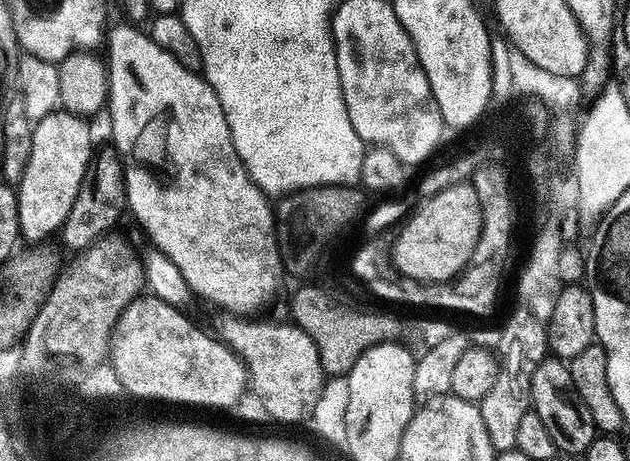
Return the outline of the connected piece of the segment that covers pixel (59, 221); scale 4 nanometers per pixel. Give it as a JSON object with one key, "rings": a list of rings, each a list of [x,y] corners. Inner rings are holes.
{"rings":[[[54,110],[34,121],[31,149],[17,185],[19,235],[24,241],[41,242],[62,229],[93,155],[91,128],[87,124],[90,123],[84,117],[70,110]]]}

